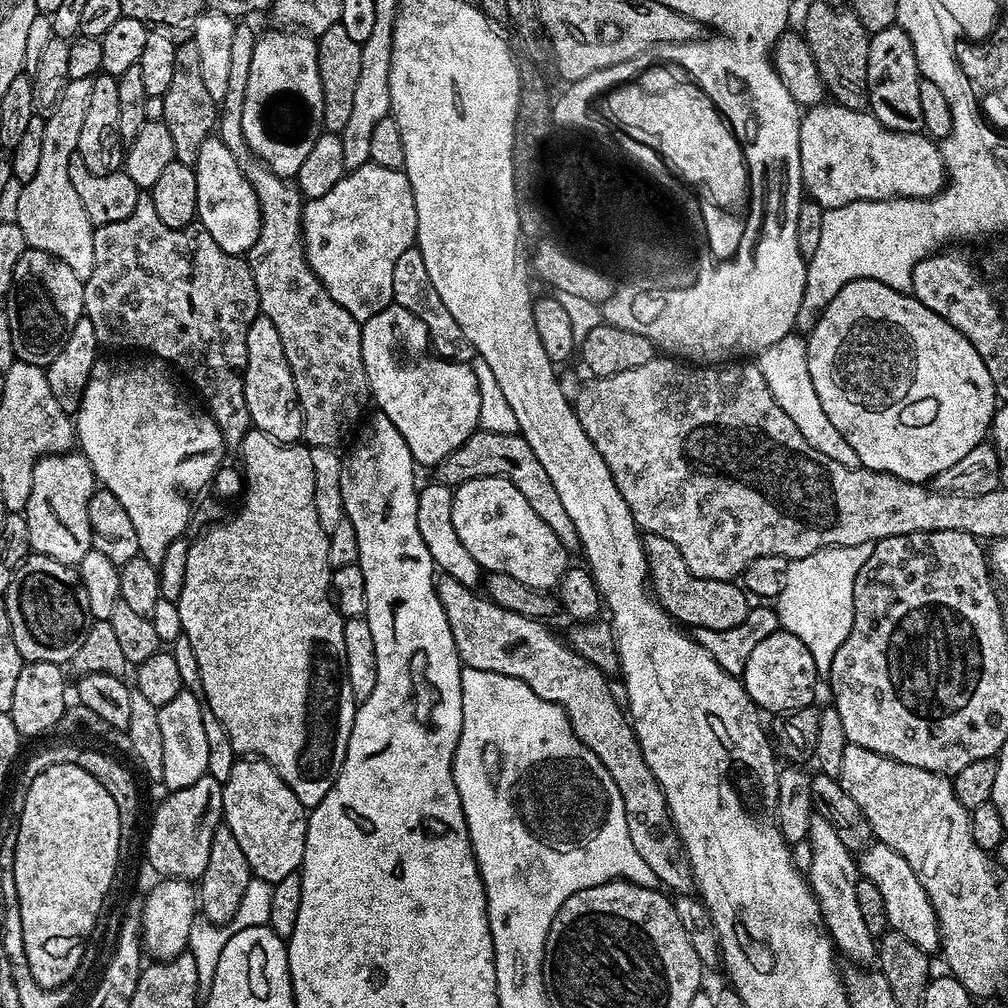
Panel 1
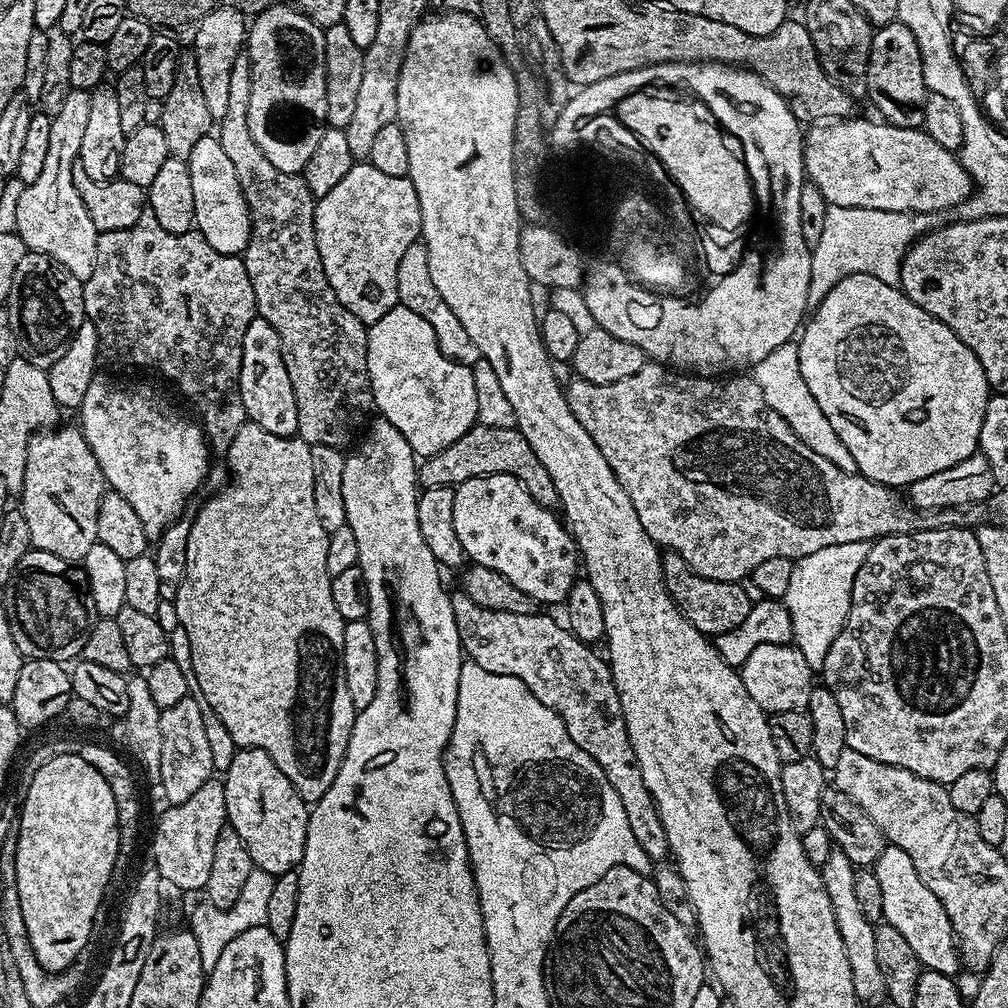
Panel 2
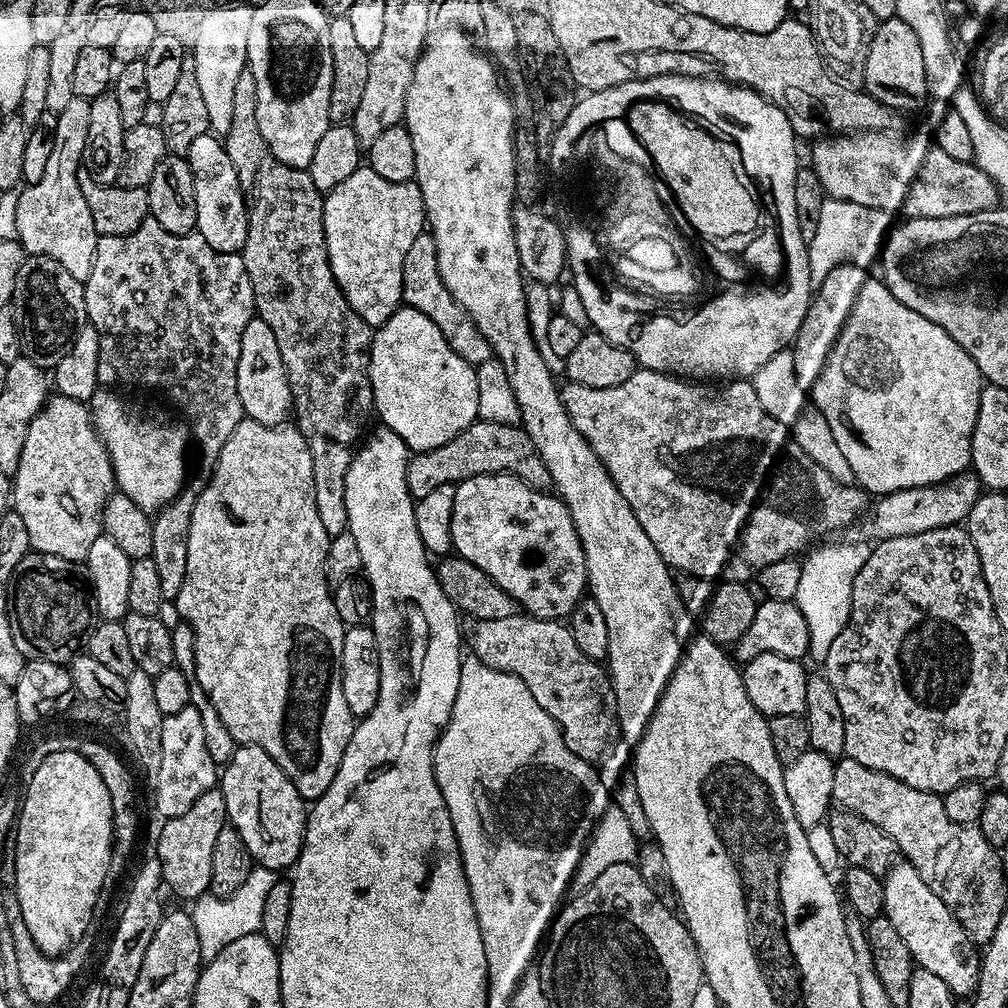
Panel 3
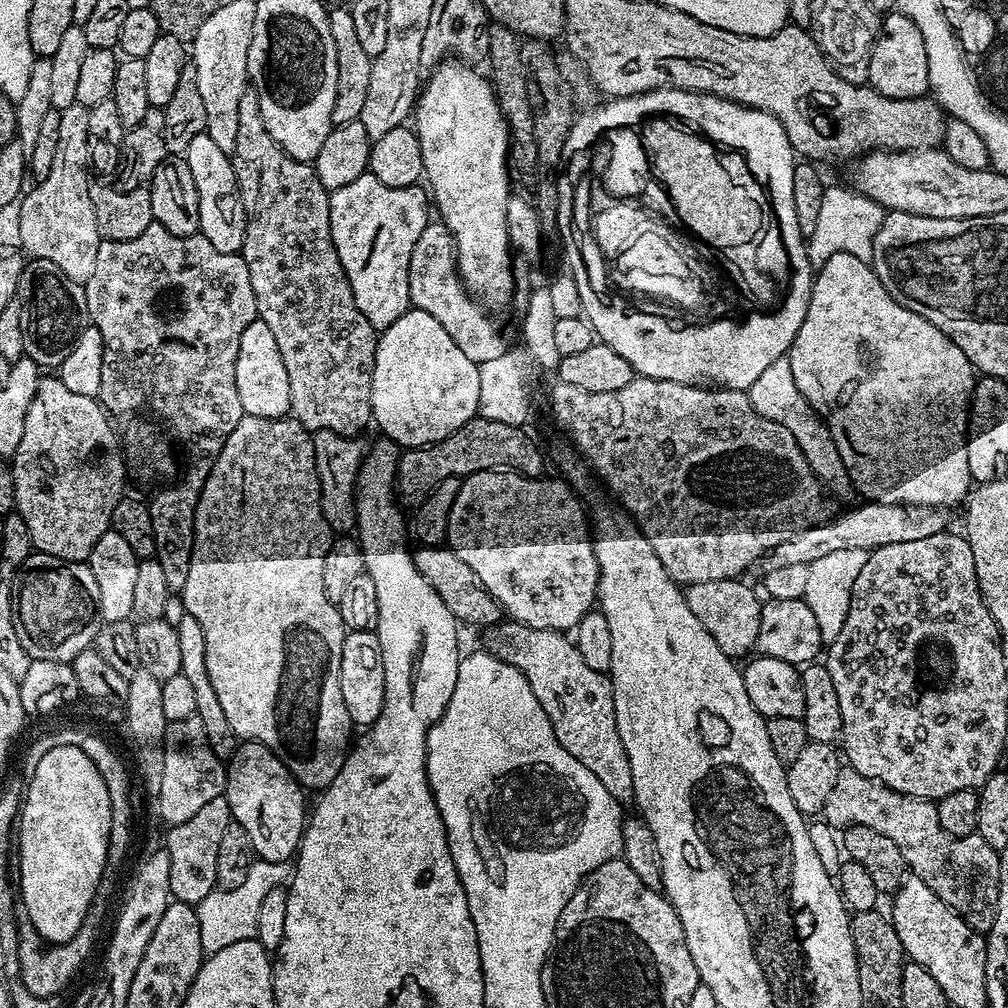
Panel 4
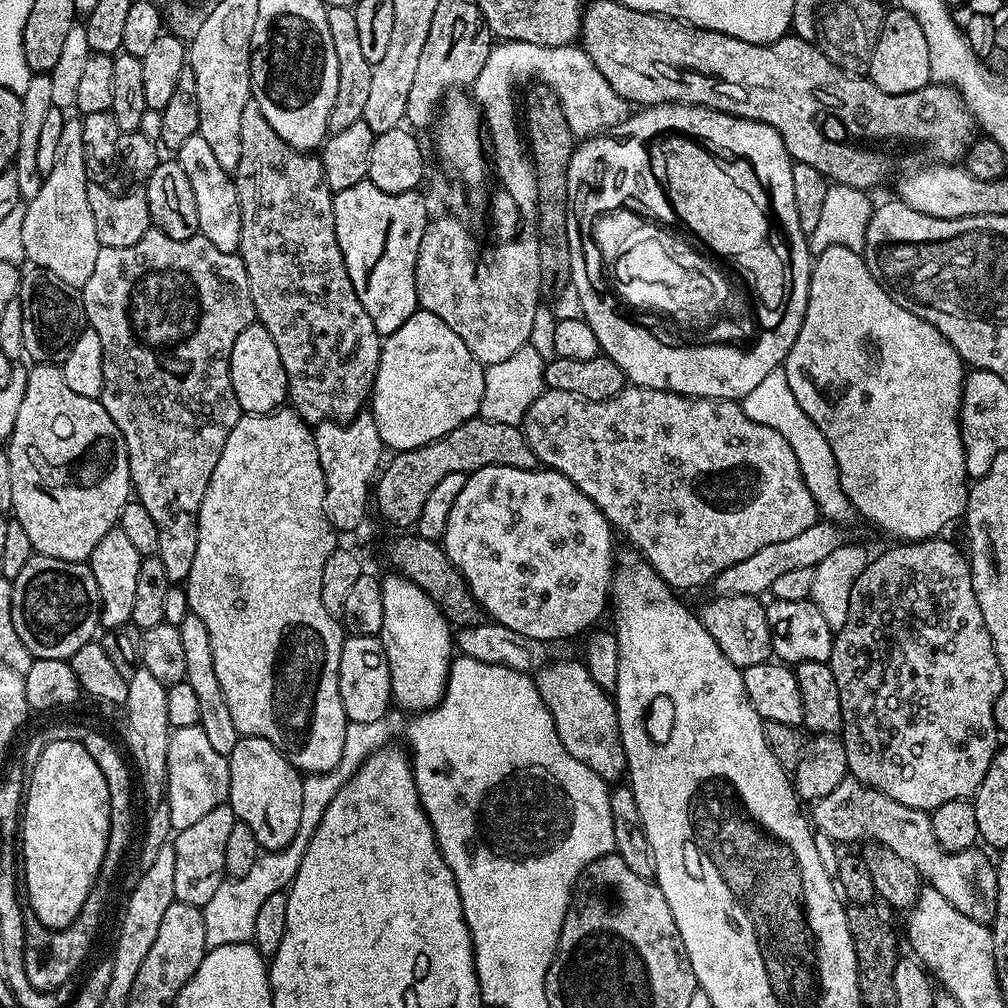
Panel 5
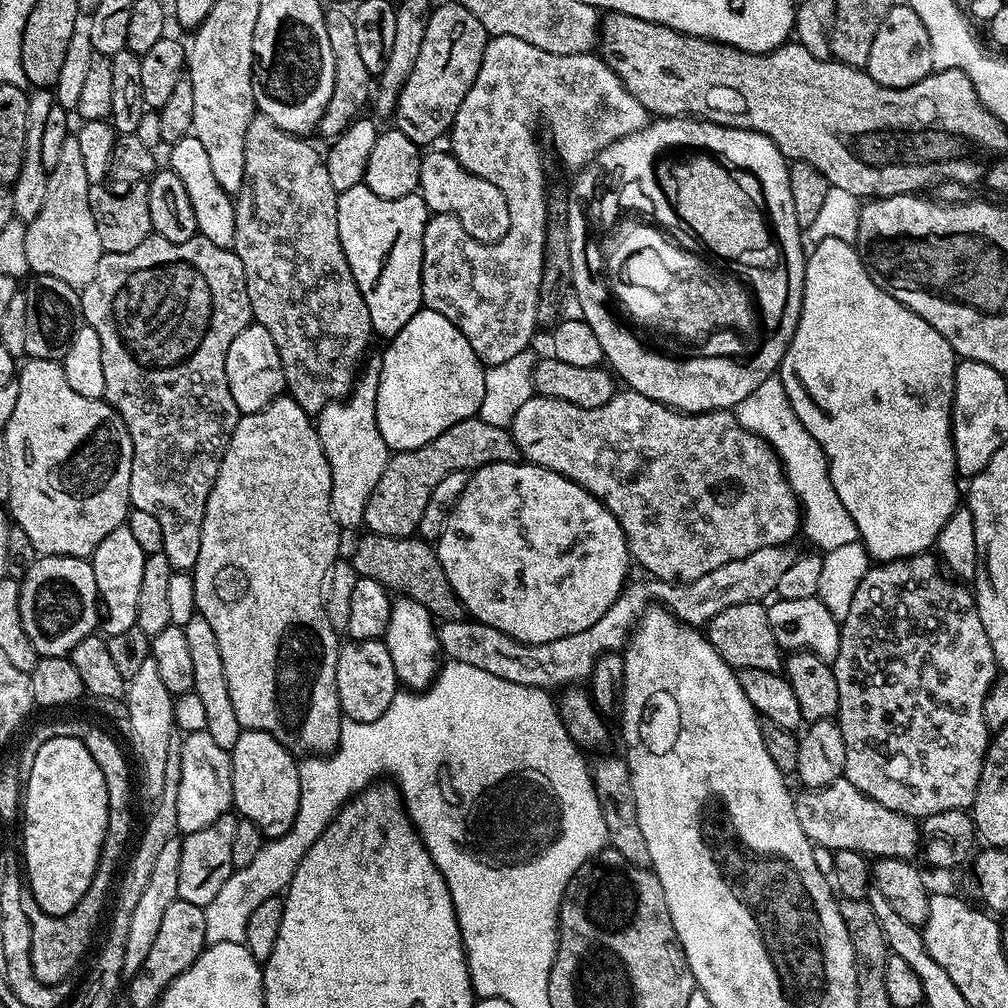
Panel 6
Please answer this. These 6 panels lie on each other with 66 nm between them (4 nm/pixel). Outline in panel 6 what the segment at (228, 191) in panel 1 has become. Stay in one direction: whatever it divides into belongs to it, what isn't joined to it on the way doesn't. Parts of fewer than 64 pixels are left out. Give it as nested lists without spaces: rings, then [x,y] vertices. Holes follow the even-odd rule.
[[[194,134],[183,136],[176,144],[171,145],[167,167],[186,186],[186,194],[190,194],[190,203],[194,205],[194,218],[198,218],[198,233],[205,236],[214,246],[231,248],[236,229],[236,205],[233,197],[222,186],[218,186],[218,178],[214,178],[214,169],[210,167],[210,157],[202,142]]]

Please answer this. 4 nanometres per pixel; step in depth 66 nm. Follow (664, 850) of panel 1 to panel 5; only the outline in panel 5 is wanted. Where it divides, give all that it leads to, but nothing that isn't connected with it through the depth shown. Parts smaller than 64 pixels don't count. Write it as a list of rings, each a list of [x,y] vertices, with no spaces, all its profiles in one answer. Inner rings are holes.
[[[579,659],[555,660],[539,669],[534,679],[538,694],[542,694],[542,702],[546,702],[554,718],[558,738],[570,755],[582,762],[582,766],[590,766],[590,770],[606,782],[616,782],[612,780],[625,775],[628,759],[622,746],[613,697],[605,688],[598,686],[594,678],[590,678],[586,666]]]

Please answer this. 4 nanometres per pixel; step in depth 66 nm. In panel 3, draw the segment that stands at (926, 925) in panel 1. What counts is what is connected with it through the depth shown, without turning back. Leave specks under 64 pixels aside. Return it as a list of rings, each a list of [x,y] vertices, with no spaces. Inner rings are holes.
[[[903,858],[897,859],[882,879],[885,888],[883,915],[894,922],[894,930],[898,930],[902,942],[906,942],[913,961],[935,977],[942,978],[956,998],[971,997],[980,983],[982,956],[978,945],[968,937],[946,902],[922,882],[918,870]]]

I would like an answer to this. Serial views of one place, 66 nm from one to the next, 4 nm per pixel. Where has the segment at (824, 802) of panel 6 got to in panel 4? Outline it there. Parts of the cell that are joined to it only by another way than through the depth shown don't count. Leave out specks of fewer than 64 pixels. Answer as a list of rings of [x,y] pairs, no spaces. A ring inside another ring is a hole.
[[[844,766],[838,774],[838,782],[834,782],[834,790],[830,790],[830,798],[826,798],[822,816],[837,830],[861,824],[878,830],[878,834],[886,834],[886,838],[894,838],[894,846],[902,850],[911,875],[926,882],[926,886],[930,886],[930,890],[934,890],[934,894],[949,904],[975,932],[987,934],[994,926],[994,914],[998,914],[1000,853],[979,834],[954,837],[947,833],[938,820],[933,801],[907,796]]]

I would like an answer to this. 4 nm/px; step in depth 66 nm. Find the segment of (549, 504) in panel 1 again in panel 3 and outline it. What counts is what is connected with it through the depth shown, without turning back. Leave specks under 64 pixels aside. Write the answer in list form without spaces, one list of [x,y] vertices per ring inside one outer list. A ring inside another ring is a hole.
[[[475,419],[462,434],[450,438],[442,446],[434,450],[415,453],[409,459],[406,470],[406,486],[410,490],[413,501],[426,498],[430,490],[447,484],[459,484],[466,478],[474,478],[491,472],[509,472],[526,482],[532,488],[548,490],[552,488],[550,470],[546,470],[546,462],[536,453],[534,442],[524,433],[523,427],[514,424],[499,424],[489,420]]]

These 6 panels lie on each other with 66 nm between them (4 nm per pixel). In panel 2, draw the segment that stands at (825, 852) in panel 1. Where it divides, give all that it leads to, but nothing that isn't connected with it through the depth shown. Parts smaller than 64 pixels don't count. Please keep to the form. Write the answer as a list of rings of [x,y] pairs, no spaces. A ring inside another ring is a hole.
[[[838,850],[825,858],[820,868],[820,877],[826,886],[826,894],[830,894],[830,906],[834,906],[834,920],[838,922],[838,932],[842,934],[842,944],[846,946],[846,958],[850,958],[850,972],[854,978],[854,994],[861,1005],[876,1004],[887,997],[886,982],[882,978],[882,970],[878,970],[878,957],[874,946],[874,924],[862,914],[861,903],[858,902],[854,890],[857,869]]]

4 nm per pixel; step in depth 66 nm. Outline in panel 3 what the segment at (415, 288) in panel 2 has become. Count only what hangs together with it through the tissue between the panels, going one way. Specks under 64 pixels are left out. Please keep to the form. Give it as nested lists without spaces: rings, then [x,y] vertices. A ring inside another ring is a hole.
[[[425,230],[414,238],[414,243],[410,245],[410,250],[406,254],[406,262],[402,262],[402,294],[404,295],[403,303],[407,307],[418,310],[442,330],[442,338],[462,358],[470,365],[478,365],[487,360],[493,359],[492,348],[486,342],[486,338],[474,326],[474,322],[462,310],[462,306],[446,290],[442,278],[438,274],[438,258],[436,257],[436,243],[432,237],[431,231]]]

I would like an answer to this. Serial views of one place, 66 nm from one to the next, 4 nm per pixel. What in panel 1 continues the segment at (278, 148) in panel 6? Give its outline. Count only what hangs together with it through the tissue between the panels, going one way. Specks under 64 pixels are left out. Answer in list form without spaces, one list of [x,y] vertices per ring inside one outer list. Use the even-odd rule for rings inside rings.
[[[248,22],[236,24],[234,39],[230,49],[230,78],[226,86],[226,98],[218,108],[218,135],[220,141],[234,154],[234,162],[238,162],[238,170],[246,174],[246,182],[254,186],[254,194],[260,207],[260,229],[258,242],[246,253],[250,266],[250,274],[254,278],[254,286],[258,290],[258,302],[262,315],[274,322],[278,329],[278,338],[282,338],[282,350],[286,350],[286,362],[290,362],[290,374],[294,378],[295,392],[299,396],[300,408],[303,410],[303,441],[309,447],[333,448],[359,425],[363,410],[370,402],[371,388],[366,378],[366,366],[362,362],[361,321],[355,320],[351,314],[322,286],[318,274],[310,266],[304,253],[304,205],[300,189],[285,177],[274,174],[250,150],[246,142],[246,134],[242,134],[242,102],[246,98],[246,78],[250,78],[250,62],[254,62],[254,46],[257,33],[252,33]]]

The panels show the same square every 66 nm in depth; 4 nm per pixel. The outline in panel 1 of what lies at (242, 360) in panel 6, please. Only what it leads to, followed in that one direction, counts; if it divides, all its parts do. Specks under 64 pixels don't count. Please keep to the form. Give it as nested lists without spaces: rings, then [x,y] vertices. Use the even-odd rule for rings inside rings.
[[[258,315],[254,318],[254,322],[250,322],[250,330],[246,330],[246,370],[244,371],[244,393],[246,394],[246,410],[250,410],[250,418],[252,419],[252,428],[258,432],[270,434],[270,438],[274,438],[280,444],[295,444],[299,441],[303,434],[303,410],[300,408],[299,396],[295,392],[294,378],[290,374],[290,362],[286,362],[286,350],[282,350],[282,338],[278,338],[278,329],[274,327],[274,322],[270,322],[270,318],[264,315]]]

